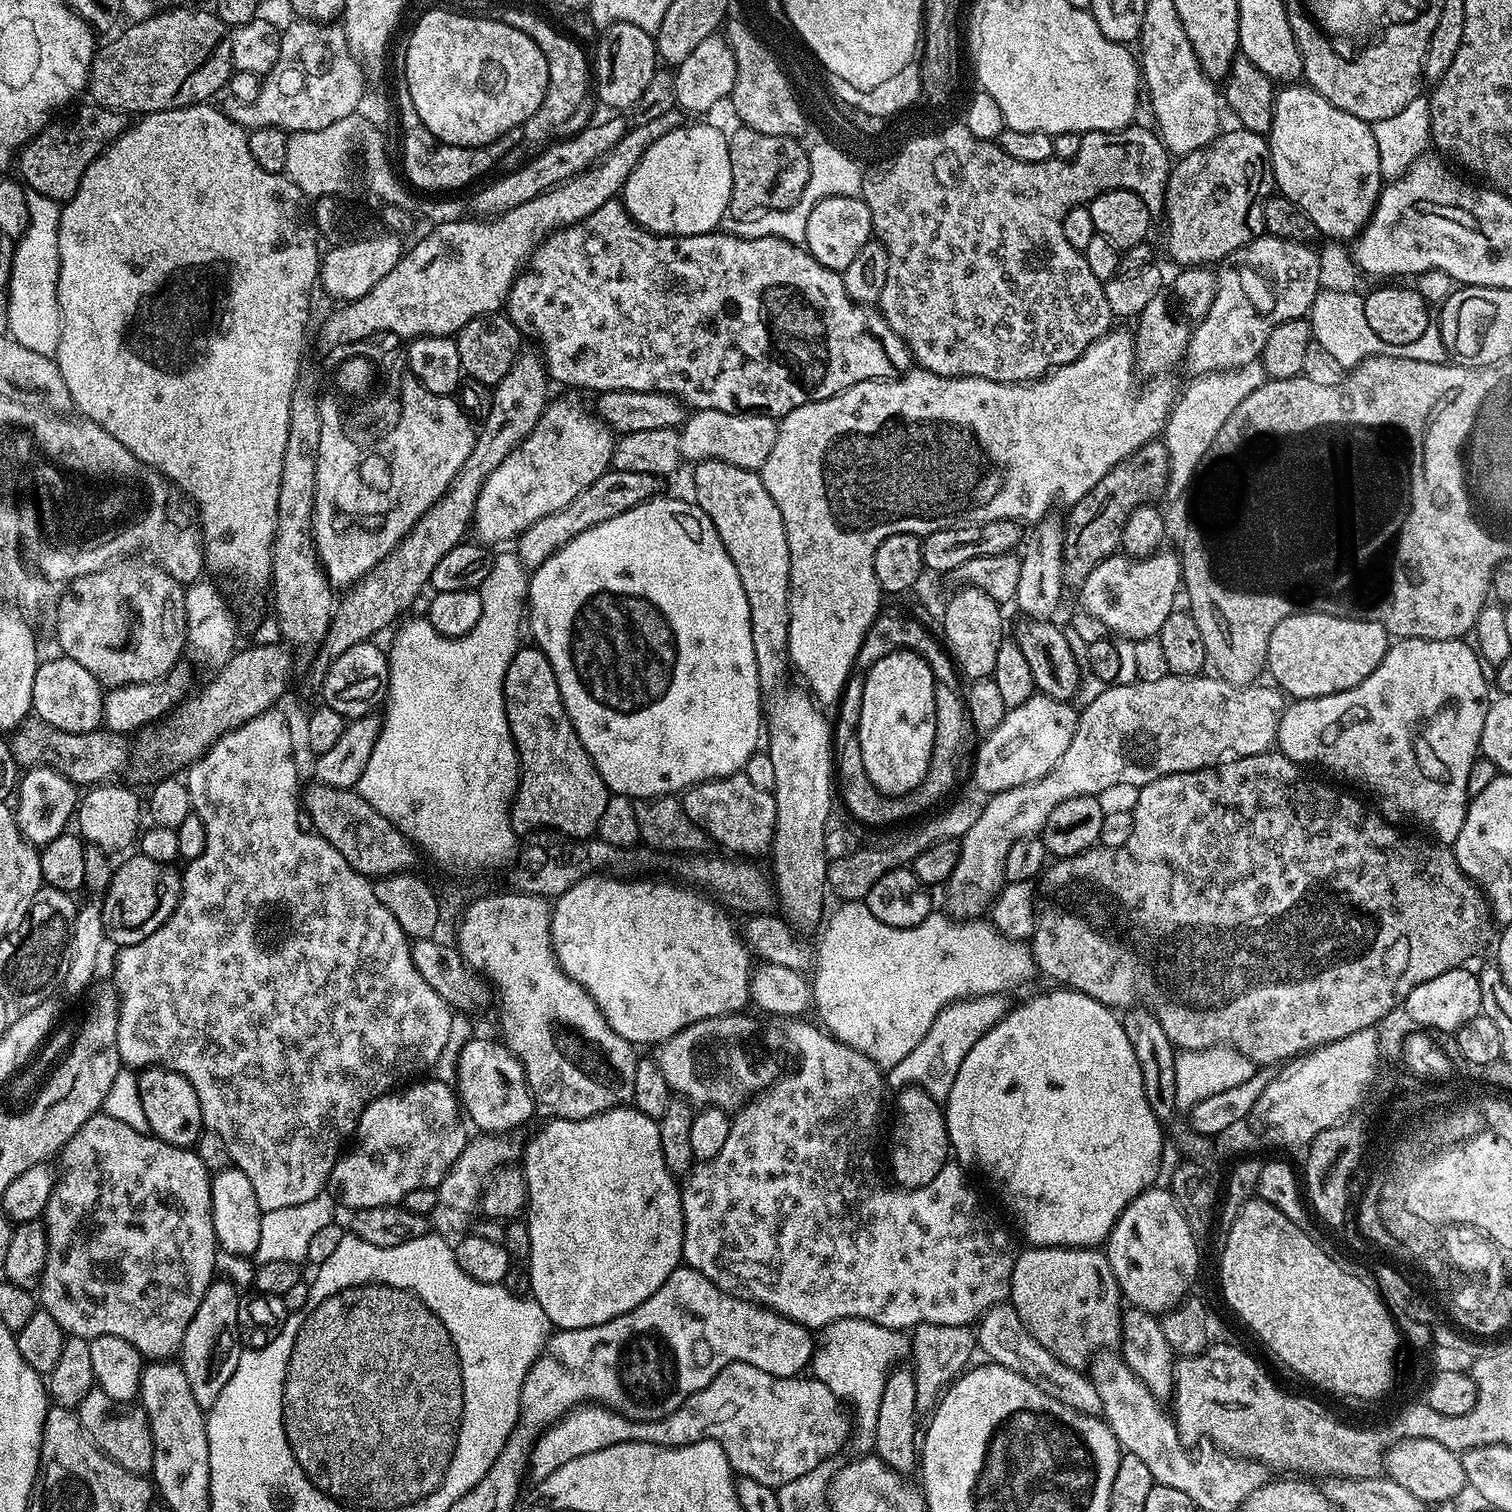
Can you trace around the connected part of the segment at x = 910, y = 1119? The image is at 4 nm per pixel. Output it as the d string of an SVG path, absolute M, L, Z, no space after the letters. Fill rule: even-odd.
M909 1086L899 1093L896 1100L896 1121L892 1124L892 1136L896 1139L897 1185L921 1188L933 1181L934 1176L950 1160L948 1131L944 1121L944 1109L926 1090Z

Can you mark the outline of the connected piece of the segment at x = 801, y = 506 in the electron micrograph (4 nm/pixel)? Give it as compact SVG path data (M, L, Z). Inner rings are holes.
M1109 330L1101 340L1095 340L1072 364L1053 368L1047 376L1023 384L1003 384L981 376L939 376L917 367L891 380L867 380L858 382L825 400L810 402L790 410L779 421L774 450L770 458L758 470L760 481L766 486L778 514L782 514L782 526L786 526L786 546L790 546L790 590L788 591L788 659L804 671L807 687L821 705L835 705L841 698L845 684L853 675L860 647L866 638L866 630L882 611L880 583L874 572L874 556L878 546L890 538L890 534L914 534L921 538L930 532L989 524L995 520L1039 522L1053 511L1059 498L1065 506L1077 504L1104 477L1112 467L1121 464L1126 457L1142 446L1152 444L1163 433L1164 424L1174 405L1174 392L1164 378L1152 378L1145 388L1136 389L1134 373L1134 336L1131 331Z

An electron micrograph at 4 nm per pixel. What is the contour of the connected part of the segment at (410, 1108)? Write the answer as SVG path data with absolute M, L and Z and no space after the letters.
M435 1078L423 1080L409 1083L399 1090L379 1096L362 1110L354 1133L356 1145L353 1146L352 1152L345 1151L341 1155L328 1176L330 1191L343 1207L345 1204L349 1210L355 1210L400 1204L404 1196L410 1194L410 1190L436 1188L448 1175L453 1162L462 1154L470 1136L469 1133L464 1133L465 1121L462 1119L462 1105L453 1085L443 1084L441 1080Z

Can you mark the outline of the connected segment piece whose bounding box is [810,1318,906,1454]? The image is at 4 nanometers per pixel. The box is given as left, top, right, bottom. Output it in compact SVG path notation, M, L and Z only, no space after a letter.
M842 1318L823 1329L822 1336L824 1342L821 1346L819 1343L813 1351L810 1361L811 1375L818 1382L830 1386L832 1393L850 1409L850 1444L857 1448L857 1453L871 1453L876 1447L878 1405L882 1403L882 1390L889 1372L899 1361L896 1359L903 1352L905 1355L905 1333L862 1318Z

